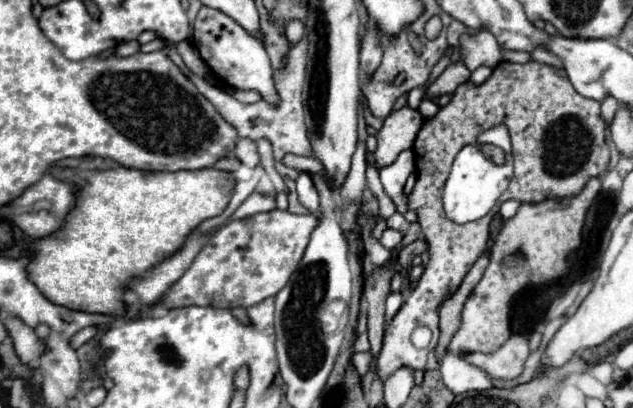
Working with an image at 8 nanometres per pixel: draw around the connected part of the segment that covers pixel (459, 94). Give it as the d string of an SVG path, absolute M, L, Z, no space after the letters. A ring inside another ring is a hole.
M535 60L529 64L503 62L483 84L467 80L455 90L451 102L421 126L413 144L419 174L409 196L409 208L417 212L421 230L429 242L429 262L417 286L385 328L381 356L377 358L377 376L381 382L385 382L399 366L425 370L427 354L435 348L439 338L439 306L459 288L473 262L487 250L489 224L499 206L505 200L515 198L513 192L525 192L529 202L567 198L579 194L589 178L599 178L605 170L613 170L611 146L605 142L605 128L607 124L601 118L601 104L597 100L587 100L577 94L565 76L565 70ZM501 122L507 124L511 132L515 176L507 192L499 198L499 204L485 218L463 226L455 224L445 218L441 202L441 190L449 178L453 158L463 146L475 144L483 130ZM417 326L427 326L433 332L427 348L415 348L411 344L411 332Z

